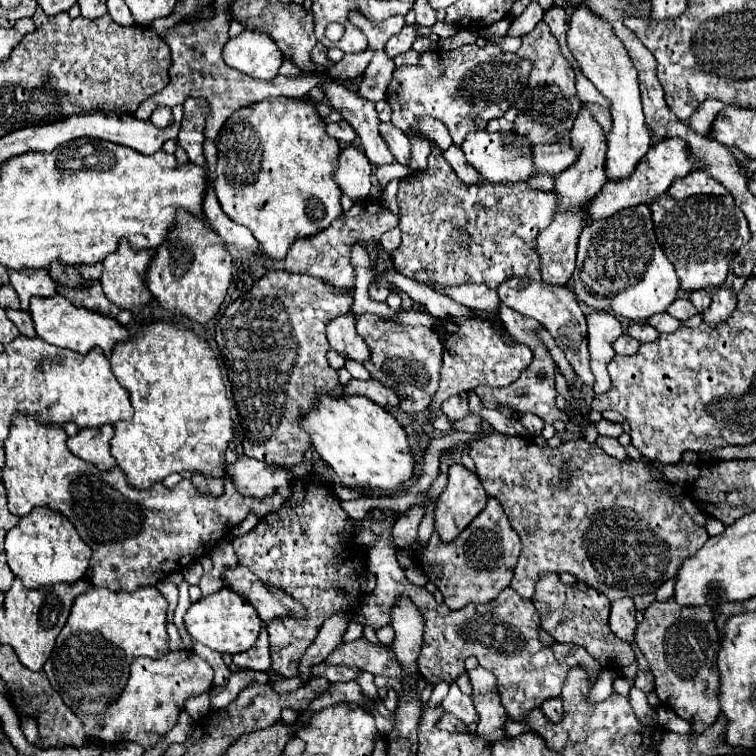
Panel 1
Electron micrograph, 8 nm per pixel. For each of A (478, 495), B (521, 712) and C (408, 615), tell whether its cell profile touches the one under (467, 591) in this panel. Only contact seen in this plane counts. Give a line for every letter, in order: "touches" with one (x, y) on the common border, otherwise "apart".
A: touches (463, 529)
B: touches (475, 602)
C: apart

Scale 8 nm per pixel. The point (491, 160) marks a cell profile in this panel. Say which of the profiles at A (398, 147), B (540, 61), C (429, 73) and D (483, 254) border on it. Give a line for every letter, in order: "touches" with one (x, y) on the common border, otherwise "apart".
A: apart
B: touches (522, 135)
C: touches (470, 132)
D: touches (504, 182)

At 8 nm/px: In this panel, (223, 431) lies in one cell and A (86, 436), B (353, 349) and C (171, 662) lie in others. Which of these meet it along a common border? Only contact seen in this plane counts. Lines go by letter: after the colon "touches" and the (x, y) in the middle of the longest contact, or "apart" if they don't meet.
A: touches (110, 448)
B: apart
C: apart

